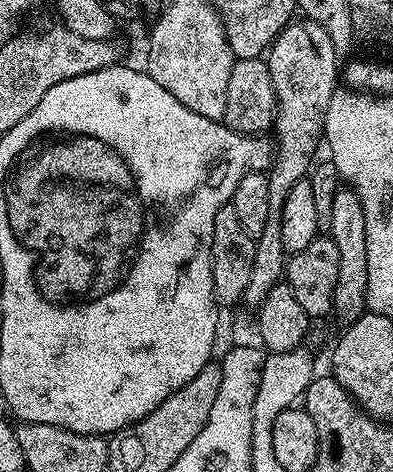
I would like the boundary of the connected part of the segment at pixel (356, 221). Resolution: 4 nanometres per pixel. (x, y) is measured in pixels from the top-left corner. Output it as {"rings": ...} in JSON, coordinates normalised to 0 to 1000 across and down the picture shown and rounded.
{"rings":[[[863,400],[845,417],[845,477],[835,502],[865,534],[865,578],[855,578],[847,665],[860,665],[870,689],[903,684],[934,665],[931,614],[936,612],[936,519],[926,502],[926,447],[903,405]]]}

